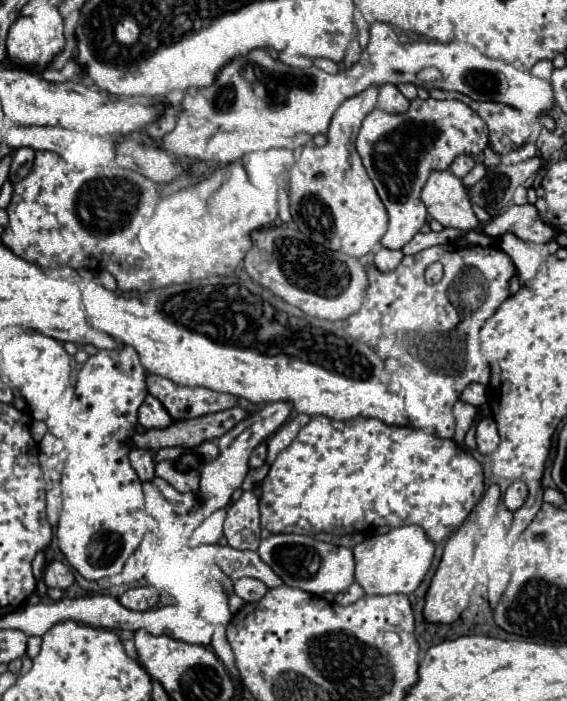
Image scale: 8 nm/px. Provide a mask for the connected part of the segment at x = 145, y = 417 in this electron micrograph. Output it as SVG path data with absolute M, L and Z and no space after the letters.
M151 394L145 398L145 402L139 408L139 424L143 428L165 428L169 426L173 420L167 414L167 410L163 408L163 404L153 398Z

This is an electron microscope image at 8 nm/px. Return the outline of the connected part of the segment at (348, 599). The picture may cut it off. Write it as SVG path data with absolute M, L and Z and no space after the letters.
M354 582L345 593L343 591L336 595L335 602L345 606L357 602L357 600L359 600L363 595L364 590L362 587Z

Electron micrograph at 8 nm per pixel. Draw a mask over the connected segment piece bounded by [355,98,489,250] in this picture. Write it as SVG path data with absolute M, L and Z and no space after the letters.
M415 98L405 114L373 110L363 120L355 148L389 214L389 228L381 238L381 246L401 250L421 230L427 220L421 188L433 170L447 170L459 154L479 154L487 144L487 124L459 100Z

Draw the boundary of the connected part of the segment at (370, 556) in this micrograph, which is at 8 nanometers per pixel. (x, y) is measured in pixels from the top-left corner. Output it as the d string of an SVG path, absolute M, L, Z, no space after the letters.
M421 526L393 528L383 536L373 536L353 548L355 580L365 588L365 594L411 594L417 590L433 562L435 544L427 538Z

